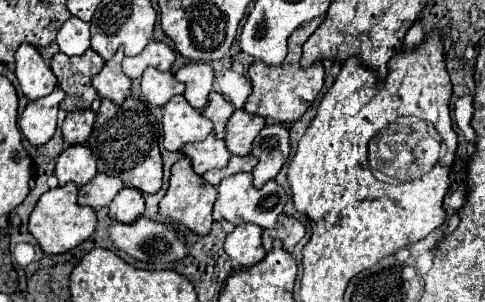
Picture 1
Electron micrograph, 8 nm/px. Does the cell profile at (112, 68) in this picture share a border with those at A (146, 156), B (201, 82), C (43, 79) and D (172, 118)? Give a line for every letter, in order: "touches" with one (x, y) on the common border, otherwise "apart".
A: touches (113, 101)
B: apart
C: apart
D: apart

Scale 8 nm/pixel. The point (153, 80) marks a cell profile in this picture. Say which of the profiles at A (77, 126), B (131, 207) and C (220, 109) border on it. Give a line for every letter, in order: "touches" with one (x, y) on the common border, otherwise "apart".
A: apart
B: apart
C: apart

